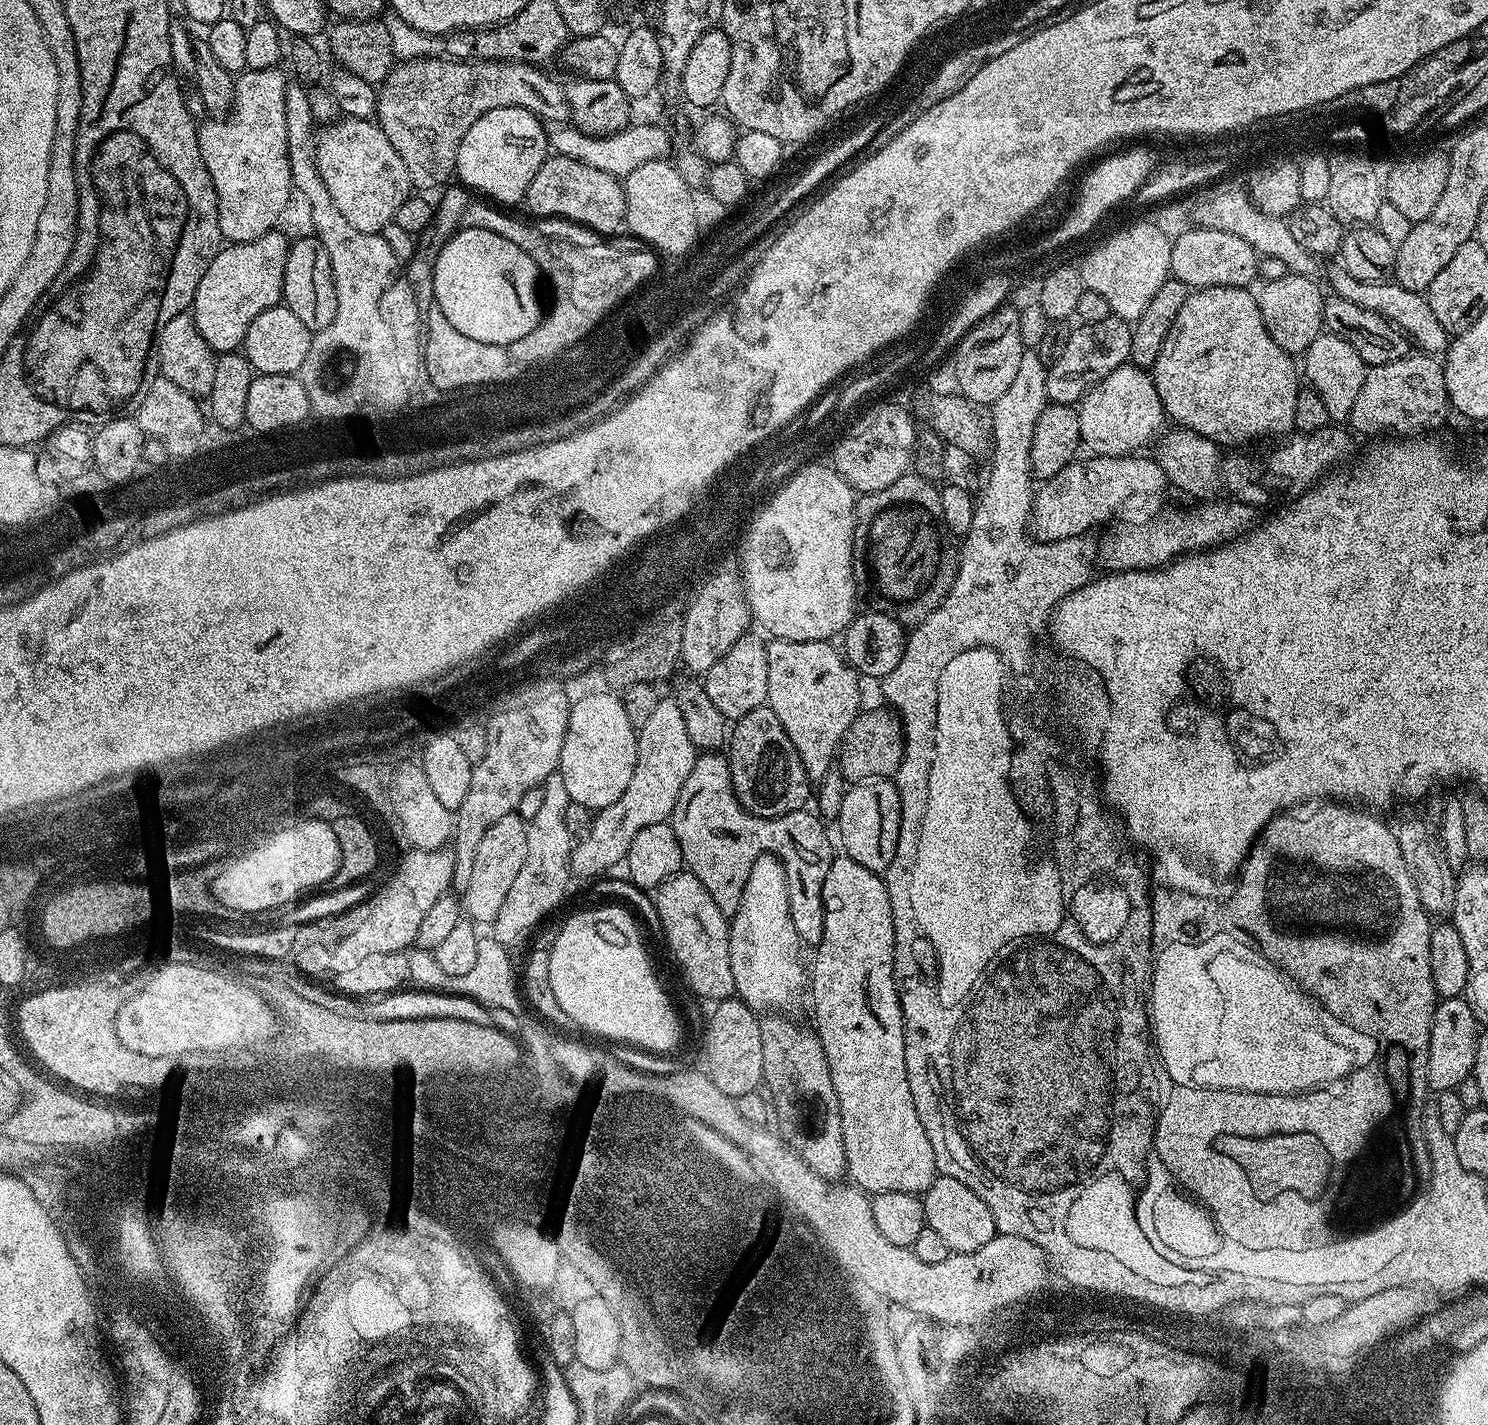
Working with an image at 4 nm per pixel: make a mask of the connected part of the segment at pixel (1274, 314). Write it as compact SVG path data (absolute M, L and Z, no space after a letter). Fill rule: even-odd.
M1289 274L1277 280L1267 281L1263 285L1264 289L1258 292L1262 322L1266 322L1266 330L1270 334L1270 338L1274 338L1274 342L1278 342L1278 346L1282 346L1282 350L1286 350L1289 354L1302 354L1310 346L1310 342L1314 342L1314 338L1320 336L1324 328L1326 296L1325 293L1320 293L1318 284L1315 279L1310 277Z

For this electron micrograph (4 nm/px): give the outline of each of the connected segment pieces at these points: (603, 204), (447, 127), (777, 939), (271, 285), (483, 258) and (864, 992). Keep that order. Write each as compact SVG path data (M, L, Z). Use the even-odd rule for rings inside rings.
M555 154L549 155L538 174L534 174L534 182L530 182L523 203L528 204L536 216L561 216L596 232L618 231L624 224L626 210L624 185L617 177L594 170L594 166L586 166L586 162Z
M427 56L421 60L406 60L397 63L392 73L379 85L376 94L375 119L390 138L390 146L398 150L398 158L406 162L413 185L420 190L447 185L453 179L458 158L458 146L466 138L466 130L490 110L499 108L525 108L544 122L567 124L572 119L566 94L561 82L551 80L535 64L519 64L513 60L454 60L440 56Z
M760 854L753 860L742 880L740 904L728 925L735 995L757 1014L792 1014L806 996L806 964L800 961L802 941L790 914L786 870L777 856Z
M273 230L250 242L228 244L216 253L214 262L206 266L202 282L192 299L190 313L198 333L216 354L235 352L246 338L246 330L262 310L270 310L281 303L284 295L284 271L290 240Z
M461 227L442 246L434 266L435 307L446 314L450 326L457 328L461 334L488 346L507 346L525 338L540 324L542 309L536 297L536 276L538 278L538 269L530 254L518 250L510 238L502 238L502 234L494 234L490 230Z
M840 854L835 857L826 873L826 882L822 882L822 902L824 903L824 917L826 926L822 930L822 942L815 945L816 961L810 964L810 1000L812 996L812 1012L816 1015L814 1031L822 1042L826 1062L830 1070L830 1078L834 1082L834 1090L838 1094L838 1106L842 1118L842 1138L844 1139L844 1153L848 1163L846 1172L851 1183L865 1194L890 1194L891 1192L914 1192L923 1194L938 1175L934 1146L930 1146L930 1138L926 1138L926 1130L918 1118L918 1110L914 1110L914 1094L910 1094L910 1082L906 1078L906 1054L904 1053L904 1015L900 1005L900 991L896 989L896 971L894 958L896 957L896 931L894 918L890 910L890 894L886 890L881 873L866 870L866 866L858 866L854 858Z

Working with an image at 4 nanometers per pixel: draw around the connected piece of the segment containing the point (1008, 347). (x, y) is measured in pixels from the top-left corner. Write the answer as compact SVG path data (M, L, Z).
M1003 306L992 312L984 320L978 322L961 340L959 356L960 384L963 385L961 395L977 406L995 404L1006 390L1010 390L1010 382L1014 382L1014 373L1022 363L1020 347L1022 333L1018 330L1019 311L1011 306Z

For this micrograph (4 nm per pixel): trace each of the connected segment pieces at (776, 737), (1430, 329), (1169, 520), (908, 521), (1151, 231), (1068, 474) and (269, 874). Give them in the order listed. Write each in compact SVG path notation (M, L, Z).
M766 706L750 710L742 719L735 721L730 728L730 739L726 744L728 769L732 775L732 793L738 802L755 816L772 820L776 816L787 816L790 812L799 812L810 800L810 781L802 766L802 758L798 758L798 750L794 750L794 742L786 738L786 730L782 730L782 722L778 722L778 714Z
M1335 266L1328 272L1328 280L1332 283L1331 291L1337 296L1346 298L1346 302L1354 302L1354 306L1362 306L1362 310L1374 310L1382 318L1386 318L1395 328L1399 328L1413 345L1416 344L1421 353L1439 357L1447 353L1450 333L1442 330L1434 310L1430 310L1427 295L1406 290L1401 284L1388 280L1359 280L1354 278L1343 266Z
M1235 498L1229 501L1229 504L1200 502L1195 505L1196 512L1172 512L1165 518L1164 528L1144 526L1139 529L1141 532L1116 532L1101 546L1100 560L1109 573L1157 569L1193 550L1208 550L1221 542L1248 535L1261 523L1261 509Z
M909 474L898 478L898 482L894 482L894 486L886 486L886 490L878 490L877 492L869 492L868 496L862 497L856 502L856 530L868 539L868 561L864 564L864 584L862 580L862 588L868 591L867 607L873 612L881 612L887 616L892 616L895 620L900 621L905 626L915 626L921 624L934 609L937 608L944 600L944 595L952 588L952 583L956 577L956 571L960 565L957 549L952 549L953 541L950 539L950 533L946 522L942 518L942 506L940 505L940 494L937 485L931 480L923 480L921 476Z
M1132 222L1131 231L1124 232L1123 235L1116 236L1111 243L1105 244L1100 251L1096 251L1088 263L1084 266L1084 277L1091 285L1089 292L1102 294L1106 302L1110 302L1112 315L1119 316L1120 319L1134 322L1150 306L1150 300L1154 294L1158 294L1158 288L1166 283L1172 271L1172 255L1168 252L1168 244L1164 237L1156 232L1155 228L1145 227L1141 222Z
M1144 454L1090 456L1084 462L1068 464L1035 491L1029 513L1031 535L1041 543L1048 543L1081 537L1086 530L1113 517L1137 524L1149 521L1146 519L1159 510L1168 483L1160 464L1153 457L1146 457Z
M309 818L301 822L301 826L295 828L295 831L290 831L288 833L280 836L279 839L272 841L272 844L268 844L265 848L260 848L259 852L252 853L251 856L243 856L243 854L237 855L235 858L229 859L230 862L225 866L220 872L220 877L217 880L213 879L211 881L211 891L214 893L215 899L218 901L219 907L222 909L229 908L232 912L268 912L271 908L280 908L283 904L291 905L299 892L304 892L307 888L314 888L310 890L319 889L321 886L327 885L330 874L338 870L338 838L334 838L334 830L330 828L327 821L324 818Z

